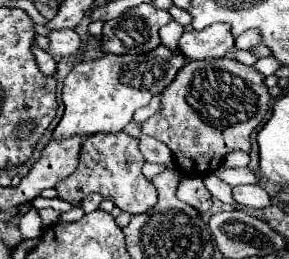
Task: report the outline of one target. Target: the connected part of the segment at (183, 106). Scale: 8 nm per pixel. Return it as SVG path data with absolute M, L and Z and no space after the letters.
M234 58L192 60L176 74L172 84L162 92L162 98L160 98L162 108L154 116L144 120L140 124L140 130L142 134L148 134L164 142L172 150L178 168L186 176L202 178L212 174L216 168L220 168L226 154L234 150L250 152L250 134L266 116L268 102L270 102L270 92L266 90L264 76L254 66L246 66Z

